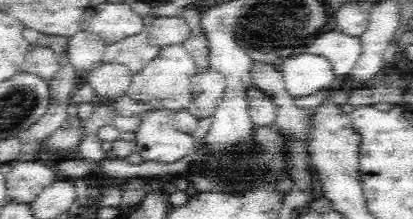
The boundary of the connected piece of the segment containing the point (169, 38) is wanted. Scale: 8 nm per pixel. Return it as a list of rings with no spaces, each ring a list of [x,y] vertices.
[[[180,16],[155,18],[147,31],[150,43],[161,49],[163,46],[183,44],[190,36],[190,27]]]

